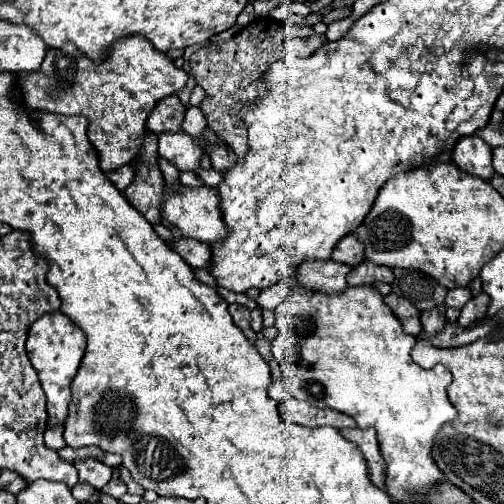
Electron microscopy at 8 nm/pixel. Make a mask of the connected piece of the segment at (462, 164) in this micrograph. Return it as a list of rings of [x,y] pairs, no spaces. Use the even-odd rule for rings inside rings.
[[[476,134],[474,136],[464,136],[456,142],[452,150],[452,160],[458,164],[460,170],[474,174],[482,180],[492,178],[492,148],[482,142]]]

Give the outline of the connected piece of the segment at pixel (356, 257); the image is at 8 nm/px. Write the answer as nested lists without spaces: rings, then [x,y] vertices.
[[[356,234],[344,236],[344,238],[336,244],[336,248],[334,248],[334,252],[332,252],[332,260],[344,262],[344,264],[348,264],[348,266],[358,266],[360,262],[364,262],[364,246],[362,246],[362,242],[358,240],[358,236],[356,236]]]

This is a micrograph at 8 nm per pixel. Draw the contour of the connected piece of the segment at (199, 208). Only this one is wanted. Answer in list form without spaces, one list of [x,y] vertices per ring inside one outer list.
[[[180,186],[180,190],[176,194],[164,192],[166,200],[164,204],[160,204],[160,212],[162,218],[170,224],[174,224],[186,238],[194,238],[206,244],[212,244],[216,240],[222,240],[226,236],[226,226],[222,222],[222,214],[220,214],[220,198],[216,194],[214,188],[202,186],[202,188],[186,188]]]

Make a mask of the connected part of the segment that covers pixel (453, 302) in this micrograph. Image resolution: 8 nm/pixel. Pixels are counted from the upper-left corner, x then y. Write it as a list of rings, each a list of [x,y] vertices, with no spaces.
[[[454,288],[454,290],[450,290],[448,296],[446,296],[446,306],[462,308],[470,298],[472,298],[470,288]]]

